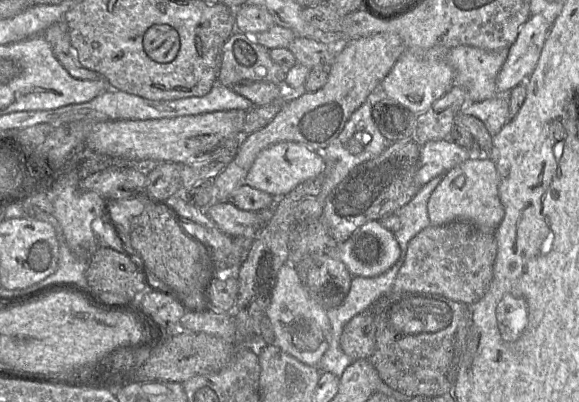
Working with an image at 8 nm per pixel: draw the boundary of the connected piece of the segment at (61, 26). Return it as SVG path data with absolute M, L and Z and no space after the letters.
M64 20L50 25L41 34L49 42L55 57L72 77L81 80L100 78L96 72L83 67L79 62Z

